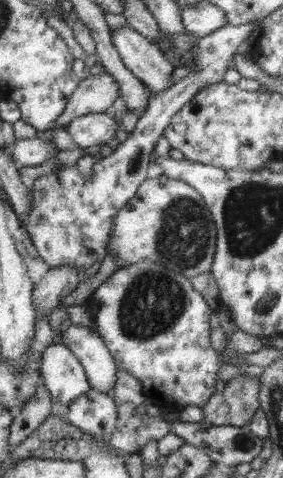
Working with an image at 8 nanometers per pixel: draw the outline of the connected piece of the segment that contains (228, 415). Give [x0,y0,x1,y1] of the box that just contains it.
[201,374,259,426]

